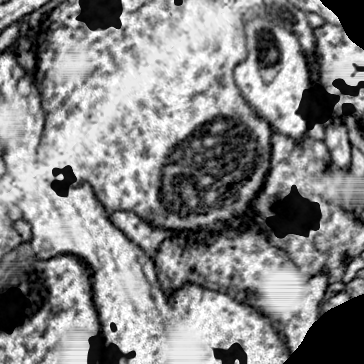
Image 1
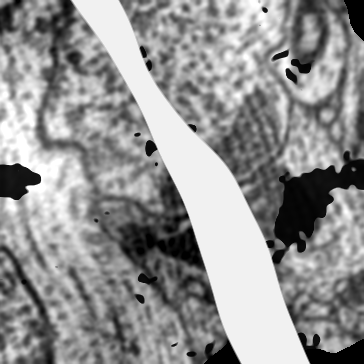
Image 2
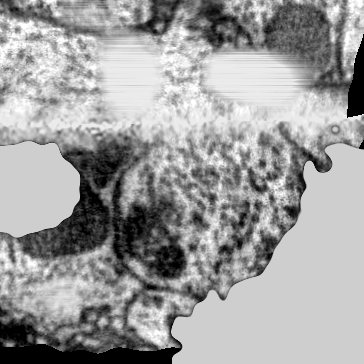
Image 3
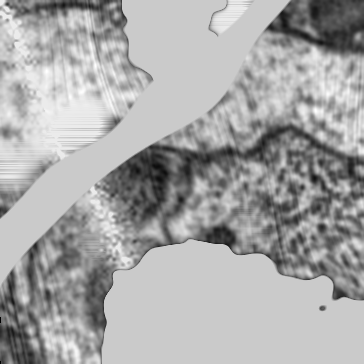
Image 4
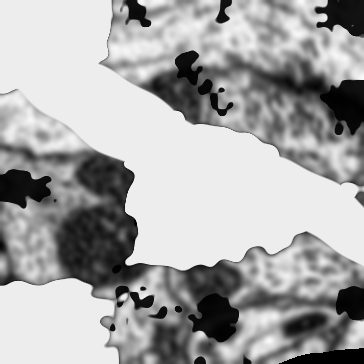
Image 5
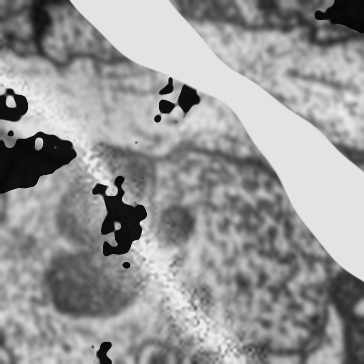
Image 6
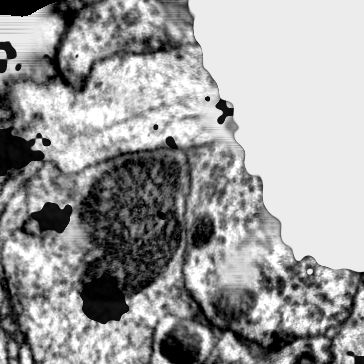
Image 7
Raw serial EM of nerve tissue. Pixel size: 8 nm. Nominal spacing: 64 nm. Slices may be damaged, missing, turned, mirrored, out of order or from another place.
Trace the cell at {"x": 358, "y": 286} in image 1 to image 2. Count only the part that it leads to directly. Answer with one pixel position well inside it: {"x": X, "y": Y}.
{"x": 348, "y": 317}

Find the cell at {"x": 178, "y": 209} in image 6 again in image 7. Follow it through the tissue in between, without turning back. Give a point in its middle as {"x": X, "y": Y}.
{"x": 282, "y": 255}

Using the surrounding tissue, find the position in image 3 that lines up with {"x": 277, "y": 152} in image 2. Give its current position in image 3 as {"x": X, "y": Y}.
{"x": 110, "y": 245}

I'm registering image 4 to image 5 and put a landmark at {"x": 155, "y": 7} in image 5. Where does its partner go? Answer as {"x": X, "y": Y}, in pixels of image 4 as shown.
{"x": 84, "y": 33}

